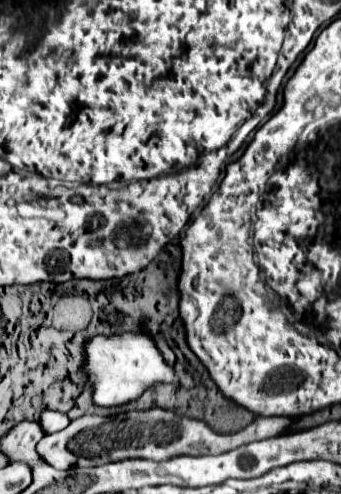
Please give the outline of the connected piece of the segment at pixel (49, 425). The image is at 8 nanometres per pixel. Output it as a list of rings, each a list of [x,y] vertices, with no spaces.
[[[45,410],[45,412],[41,414],[41,426],[43,426],[43,430],[45,430],[47,434],[49,434],[49,432],[59,432],[59,430],[67,428],[69,424],[71,424],[71,420],[69,420],[67,414],[49,412],[49,410]]]

